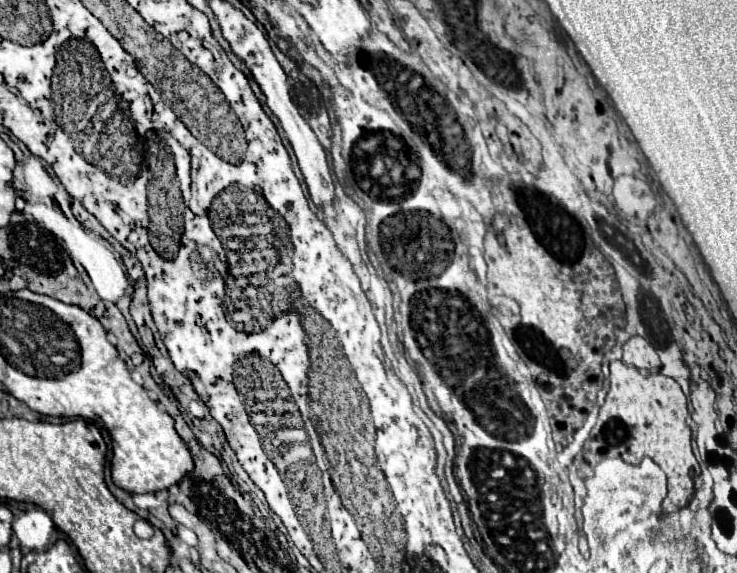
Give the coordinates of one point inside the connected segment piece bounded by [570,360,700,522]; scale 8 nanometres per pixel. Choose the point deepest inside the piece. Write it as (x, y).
(642, 415)

